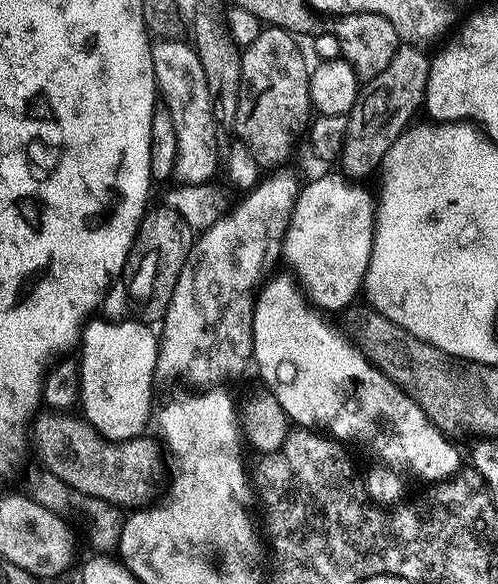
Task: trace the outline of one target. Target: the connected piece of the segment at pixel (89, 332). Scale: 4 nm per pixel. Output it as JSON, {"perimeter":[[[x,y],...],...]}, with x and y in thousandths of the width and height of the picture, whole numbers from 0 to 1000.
{"perimeter":[[[181,545],[173,550],[163,565],[161,596],[165,592],[165,616],[155,618],[157,627],[157,682],[155,690],[165,695],[161,700],[163,711],[169,717],[197,740],[199,747],[219,757],[235,757],[239,753],[265,753],[273,747],[287,745],[295,736],[293,724],[303,724],[305,699],[301,705],[301,690],[309,685],[309,644],[317,637],[317,586],[319,577],[313,574],[299,553],[287,551],[283,546],[267,545],[269,548],[193,548]]]}

